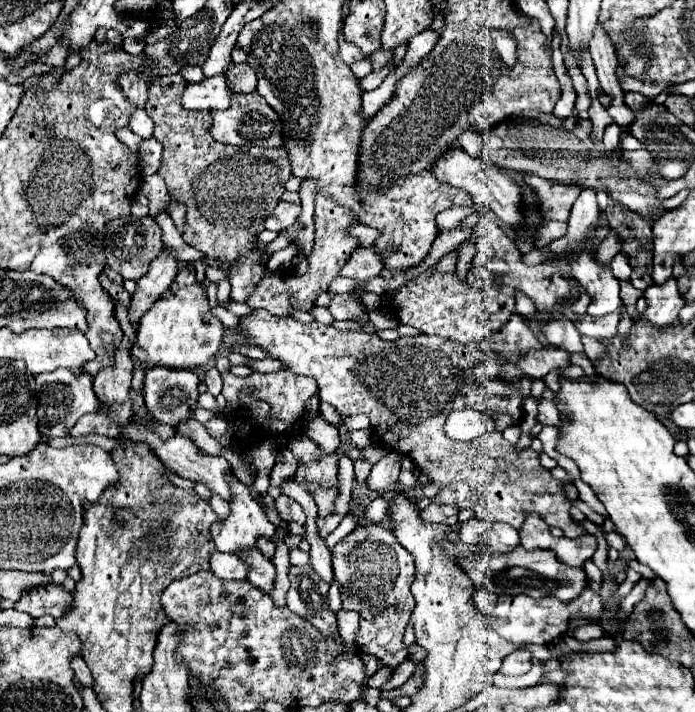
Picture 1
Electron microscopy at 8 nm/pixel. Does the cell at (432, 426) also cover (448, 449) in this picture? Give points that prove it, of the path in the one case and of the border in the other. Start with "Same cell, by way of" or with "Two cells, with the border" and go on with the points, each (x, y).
Same cell, by way of (439, 438)

